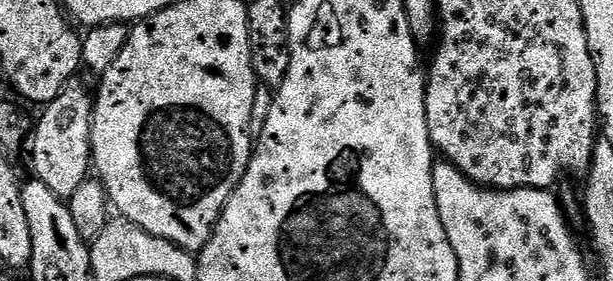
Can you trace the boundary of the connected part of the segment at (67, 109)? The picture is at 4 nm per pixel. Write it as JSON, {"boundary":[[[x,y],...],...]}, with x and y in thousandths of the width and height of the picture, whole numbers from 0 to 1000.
{"boundary":[[[131,281],[109,288],[98,331],[70,377],[72,402],[64,420],[57,420],[52,470],[39,502],[38,569],[46,569],[46,587],[52,598],[51,626],[60,644],[75,651],[75,665],[82,665],[82,680],[88,680],[88,694],[95,694],[100,708],[109,708],[121,694],[121,680],[127,680],[127,665],[134,665],[137,644],[145,641],[150,584],[150,381],[153,370],[152,335],[144,331],[140,306],[131,292]]]}

